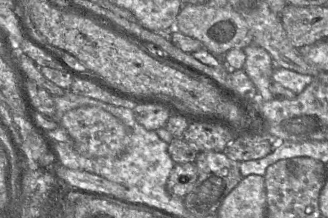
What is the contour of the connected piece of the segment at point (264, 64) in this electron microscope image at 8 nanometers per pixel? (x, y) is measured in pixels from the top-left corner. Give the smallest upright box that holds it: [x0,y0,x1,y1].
[243,43,275,101]

